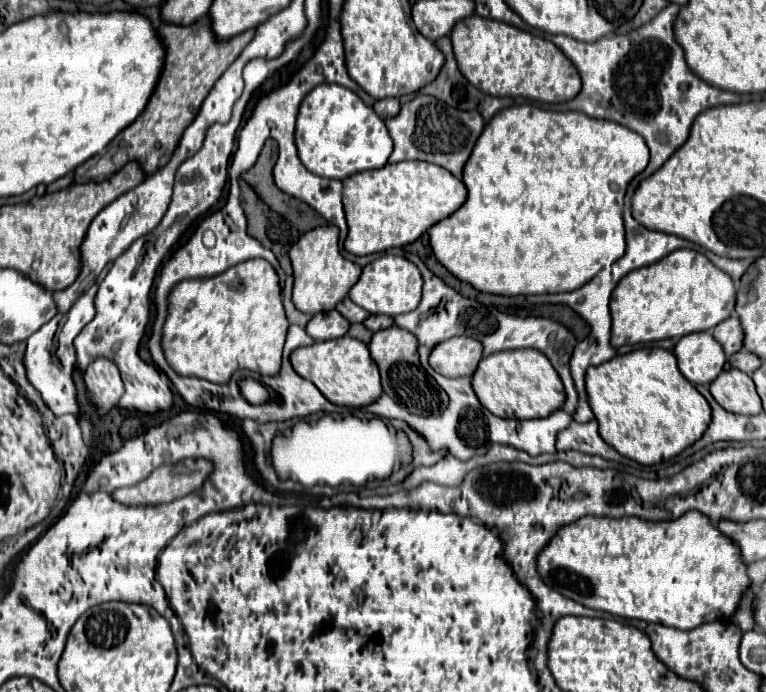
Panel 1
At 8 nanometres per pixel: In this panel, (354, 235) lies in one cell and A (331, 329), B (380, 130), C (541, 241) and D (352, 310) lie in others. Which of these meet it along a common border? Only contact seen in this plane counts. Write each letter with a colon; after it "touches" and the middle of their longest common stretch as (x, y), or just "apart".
A: apart
B: touches (365, 169)
C: touches (455, 210)
D: apart

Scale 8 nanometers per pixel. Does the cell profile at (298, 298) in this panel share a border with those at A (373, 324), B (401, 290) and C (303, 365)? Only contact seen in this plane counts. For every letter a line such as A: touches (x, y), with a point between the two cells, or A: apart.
A: apart
B: touches (354, 283)
C: apart

